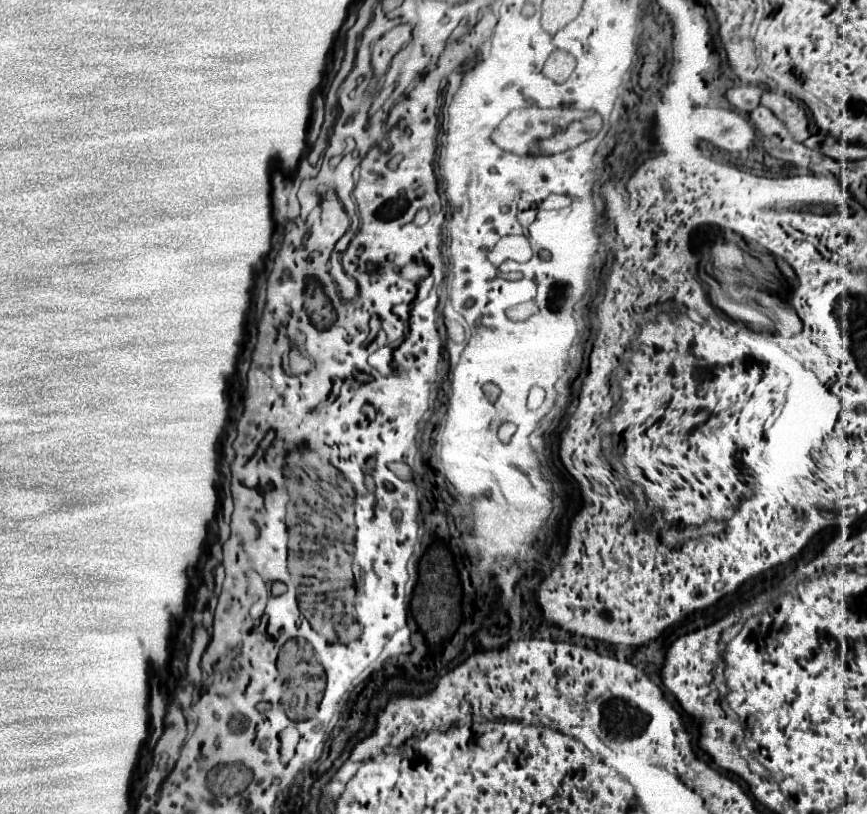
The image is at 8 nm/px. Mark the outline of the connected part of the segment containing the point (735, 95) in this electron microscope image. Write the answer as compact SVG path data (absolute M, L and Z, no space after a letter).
M736 85L736 87L732 87L732 89L726 91L728 103L730 103L736 111L740 111L740 113L744 113L744 115L750 113L748 107L756 109L756 107L760 105L760 97L762 97L762 89L760 89L758 85Z

